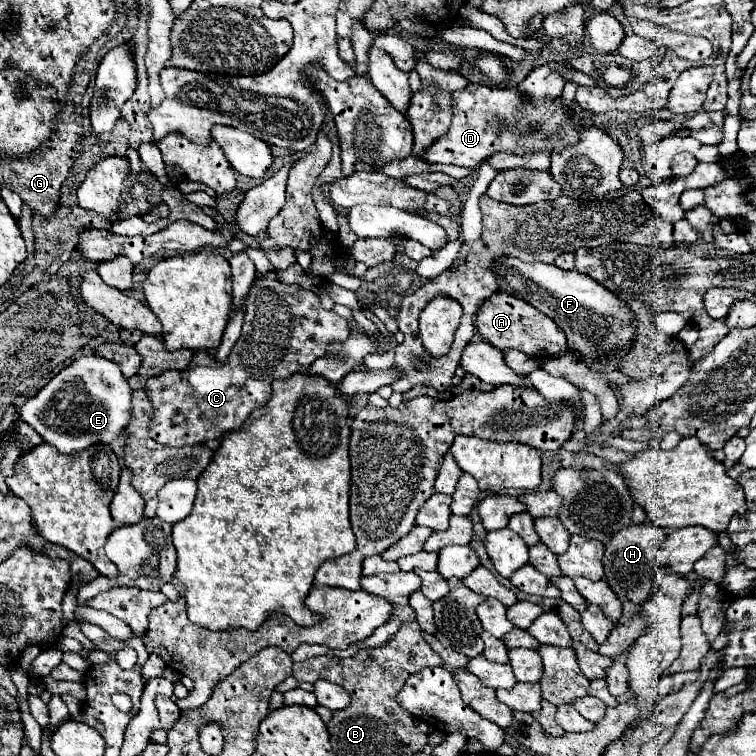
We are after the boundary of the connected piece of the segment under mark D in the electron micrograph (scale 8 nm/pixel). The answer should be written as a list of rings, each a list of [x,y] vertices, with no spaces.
[[[468,84],[462,90],[452,92],[454,118],[448,134],[432,142],[420,160],[426,164],[456,164],[456,166],[478,166],[484,158],[496,152],[526,154],[530,150],[558,152],[566,144],[574,144],[582,122],[572,118],[572,110],[562,110],[558,100],[532,108],[524,102],[516,88]]]

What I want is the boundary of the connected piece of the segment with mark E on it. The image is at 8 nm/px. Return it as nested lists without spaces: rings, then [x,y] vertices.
[[[88,354],[76,358],[70,366],[62,368],[36,396],[30,396],[20,406],[20,418],[28,422],[44,442],[56,446],[62,454],[72,454],[76,450],[86,450],[94,444],[110,444],[118,434],[128,426],[132,414],[132,388],[124,374],[120,372],[120,364],[104,360],[102,356]]]

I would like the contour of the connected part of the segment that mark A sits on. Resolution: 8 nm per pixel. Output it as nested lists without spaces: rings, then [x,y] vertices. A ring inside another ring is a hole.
[[[494,292],[490,298],[482,302],[476,314],[476,328],[486,342],[490,342],[494,348],[502,352],[520,350],[532,358],[548,358],[568,350],[566,336],[552,318],[544,316],[540,310],[532,308],[528,302],[504,292]]]

